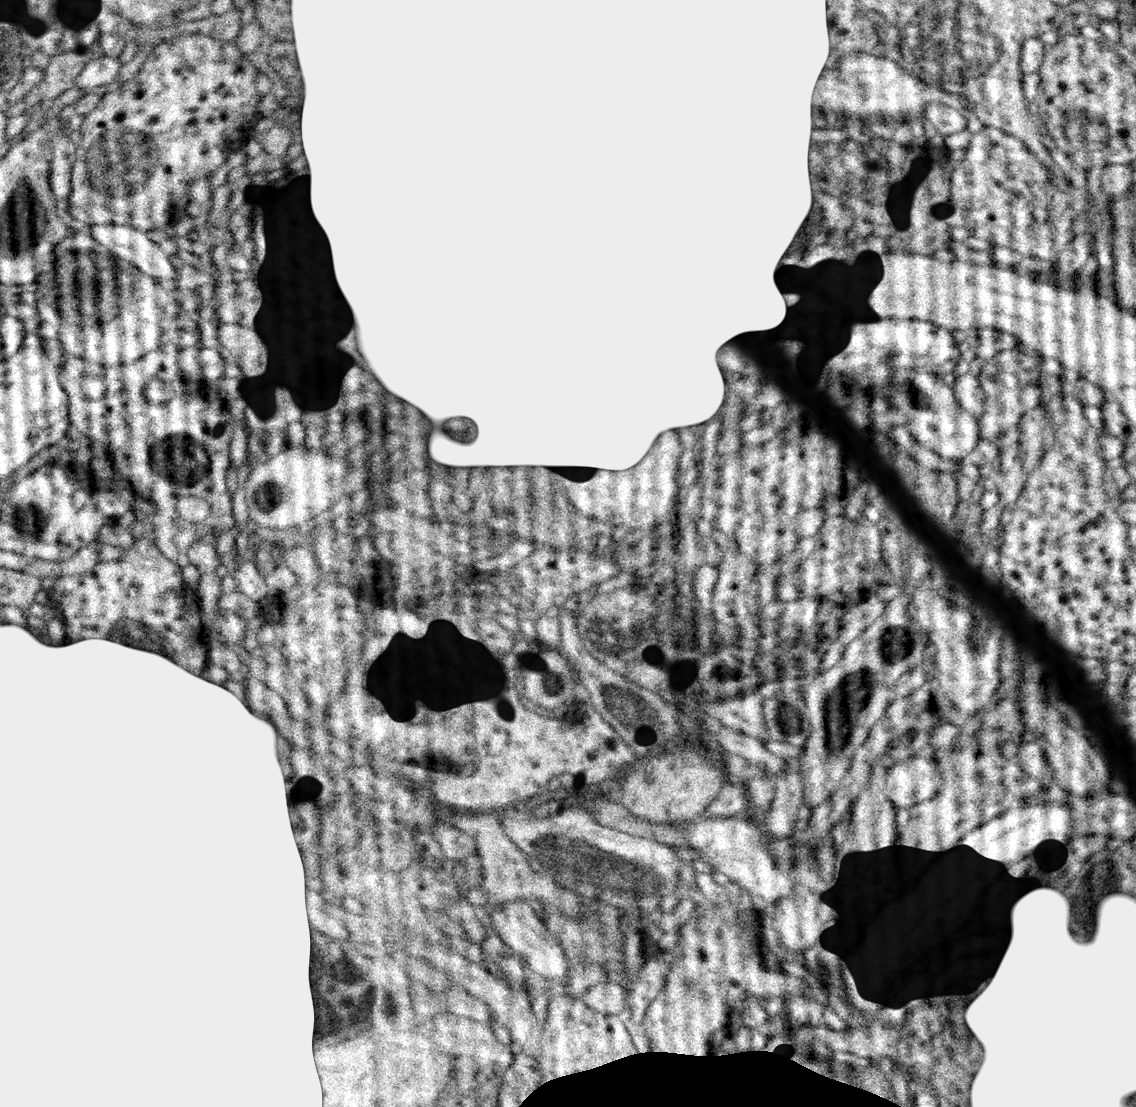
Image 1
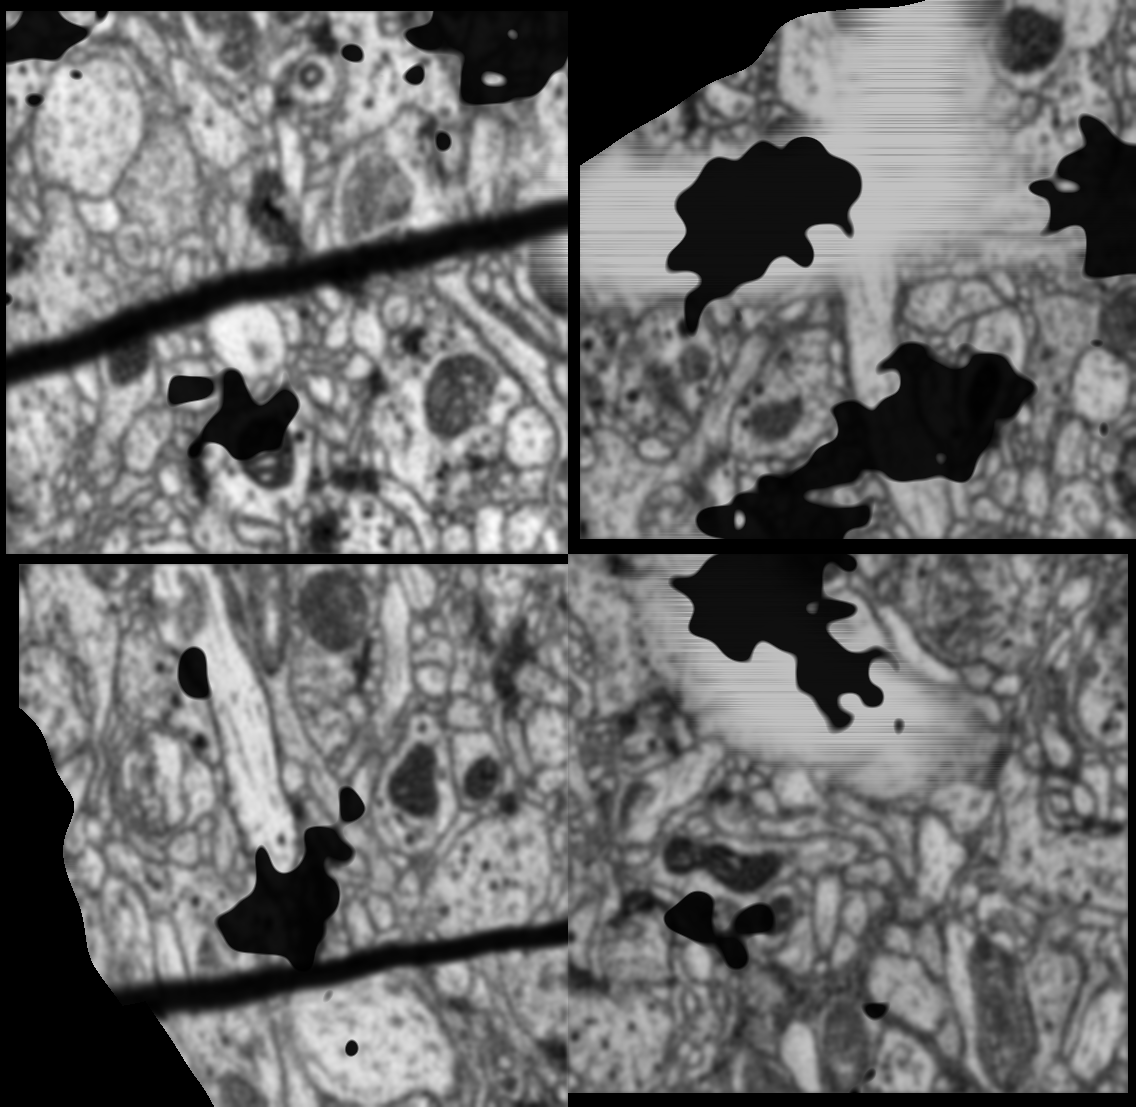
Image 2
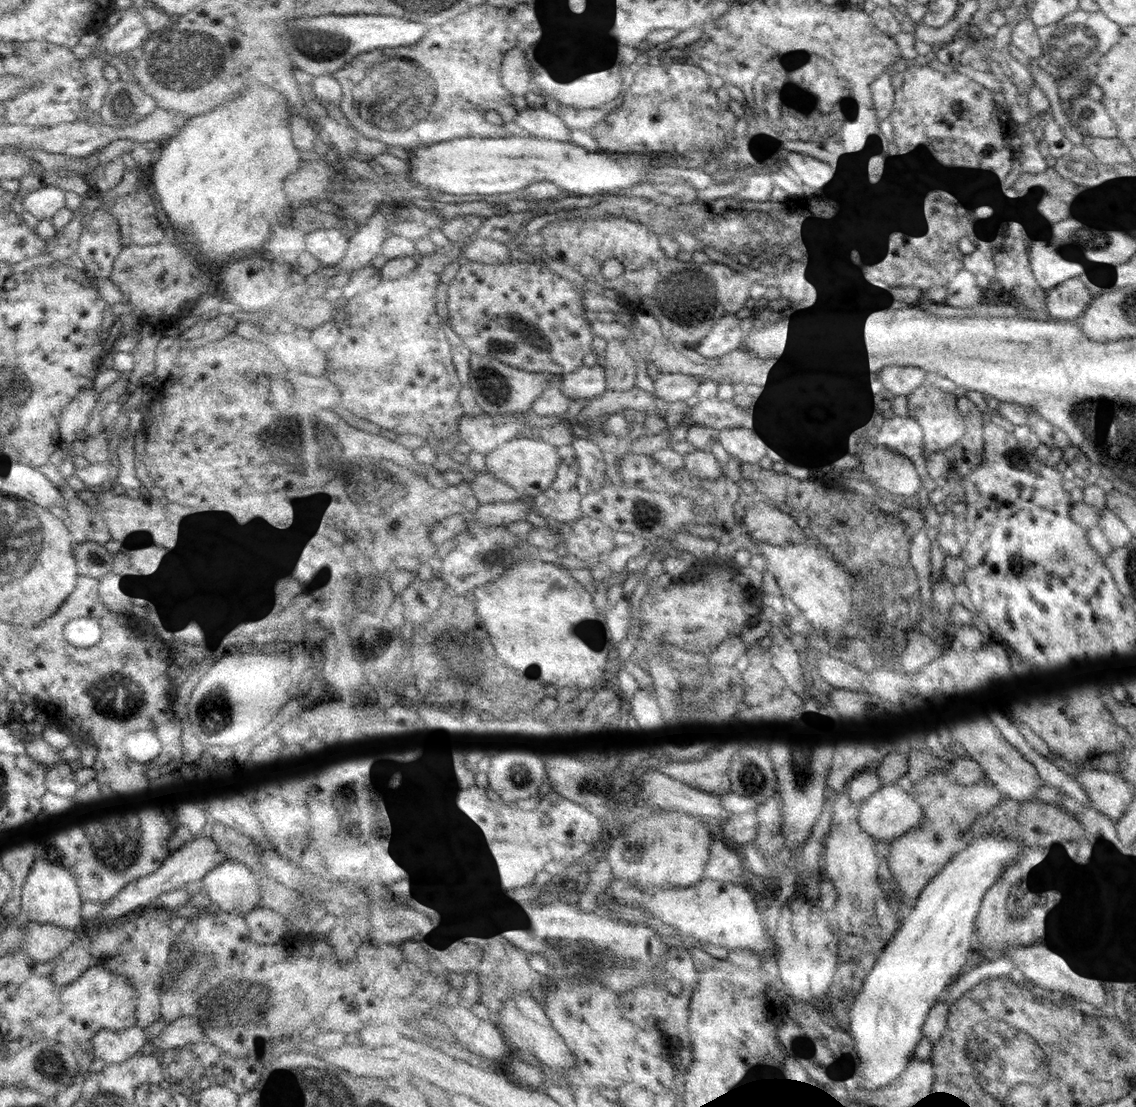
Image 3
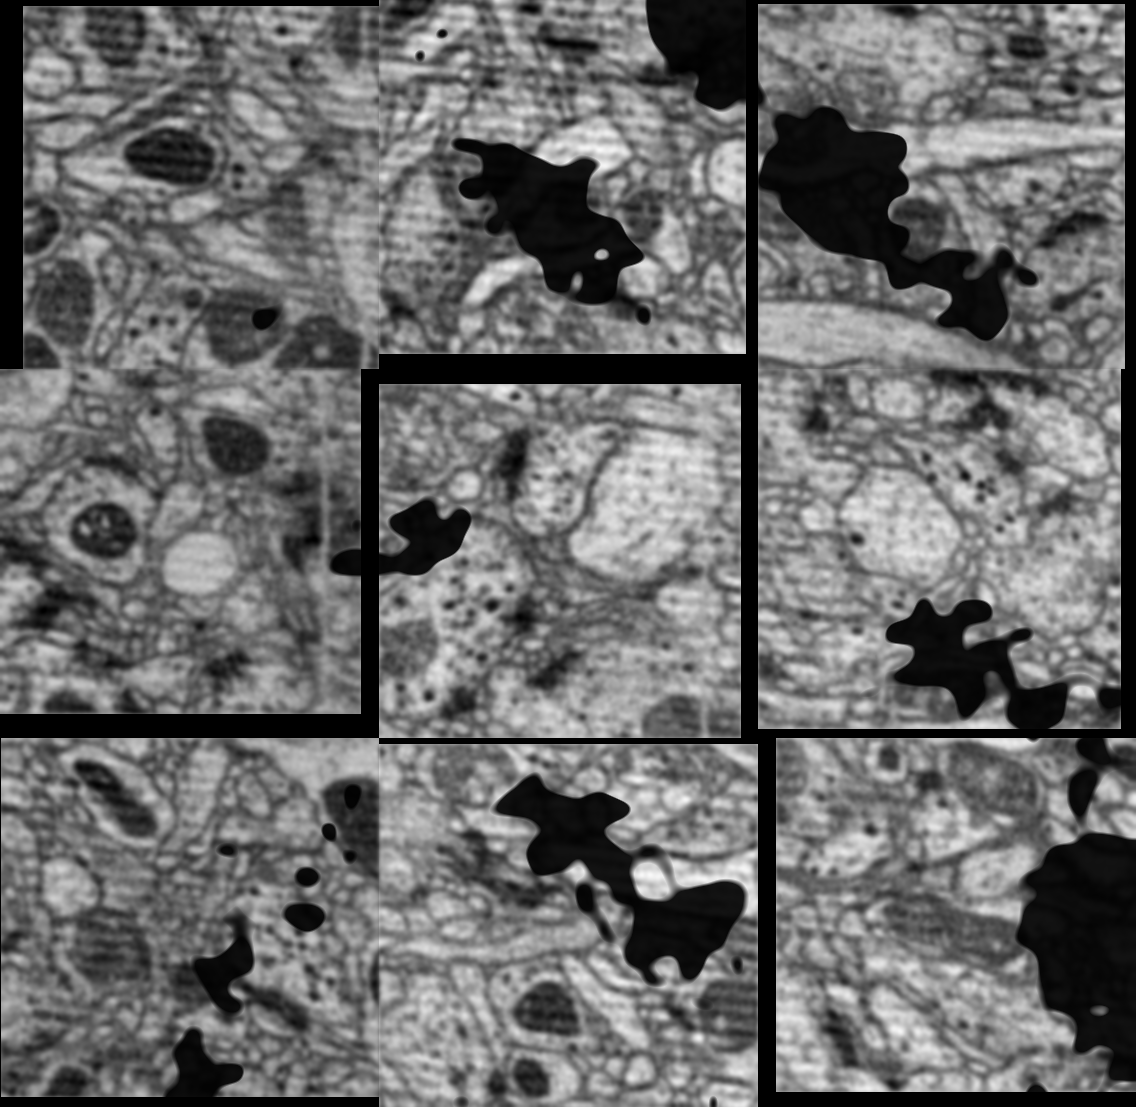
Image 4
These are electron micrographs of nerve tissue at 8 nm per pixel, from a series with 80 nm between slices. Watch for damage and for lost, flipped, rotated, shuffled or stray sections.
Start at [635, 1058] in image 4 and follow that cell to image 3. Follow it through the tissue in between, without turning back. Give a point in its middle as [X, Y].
[589, 383]

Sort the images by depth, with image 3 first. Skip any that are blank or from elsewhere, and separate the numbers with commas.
3, 1, 2, 4

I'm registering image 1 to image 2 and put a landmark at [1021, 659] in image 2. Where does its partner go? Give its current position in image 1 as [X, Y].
[902, 1046]

